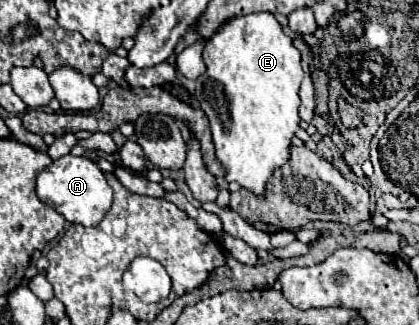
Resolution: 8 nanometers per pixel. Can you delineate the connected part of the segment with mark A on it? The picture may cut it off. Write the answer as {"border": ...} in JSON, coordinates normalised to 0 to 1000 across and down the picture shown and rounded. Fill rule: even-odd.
{"border":[[[150,477],[136,495],[126,495],[112,520],[103,520],[88,538],[84,594],[103,625],[126,637],[165,686],[189,686],[203,698],[236,692],[270,618],[265,575],[255,569],[246,526],[232,514],[232,502],[208,483],[174,483],[174,477]]]}

